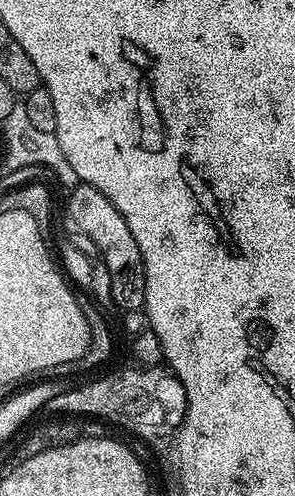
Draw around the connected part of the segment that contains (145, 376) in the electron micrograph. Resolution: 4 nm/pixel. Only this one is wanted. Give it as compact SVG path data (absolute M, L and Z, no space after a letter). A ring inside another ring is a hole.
M134 368L119 370L116 374L107 374L88 386L68 389L46 405L48 411L63 410L67 416L86 416L88 419L100 418L103 422L112 422L123 430L128 430L136 439L167 438L176 433L177 418L171 413L175 405L184 401L183 387L175 375L163 368Z

